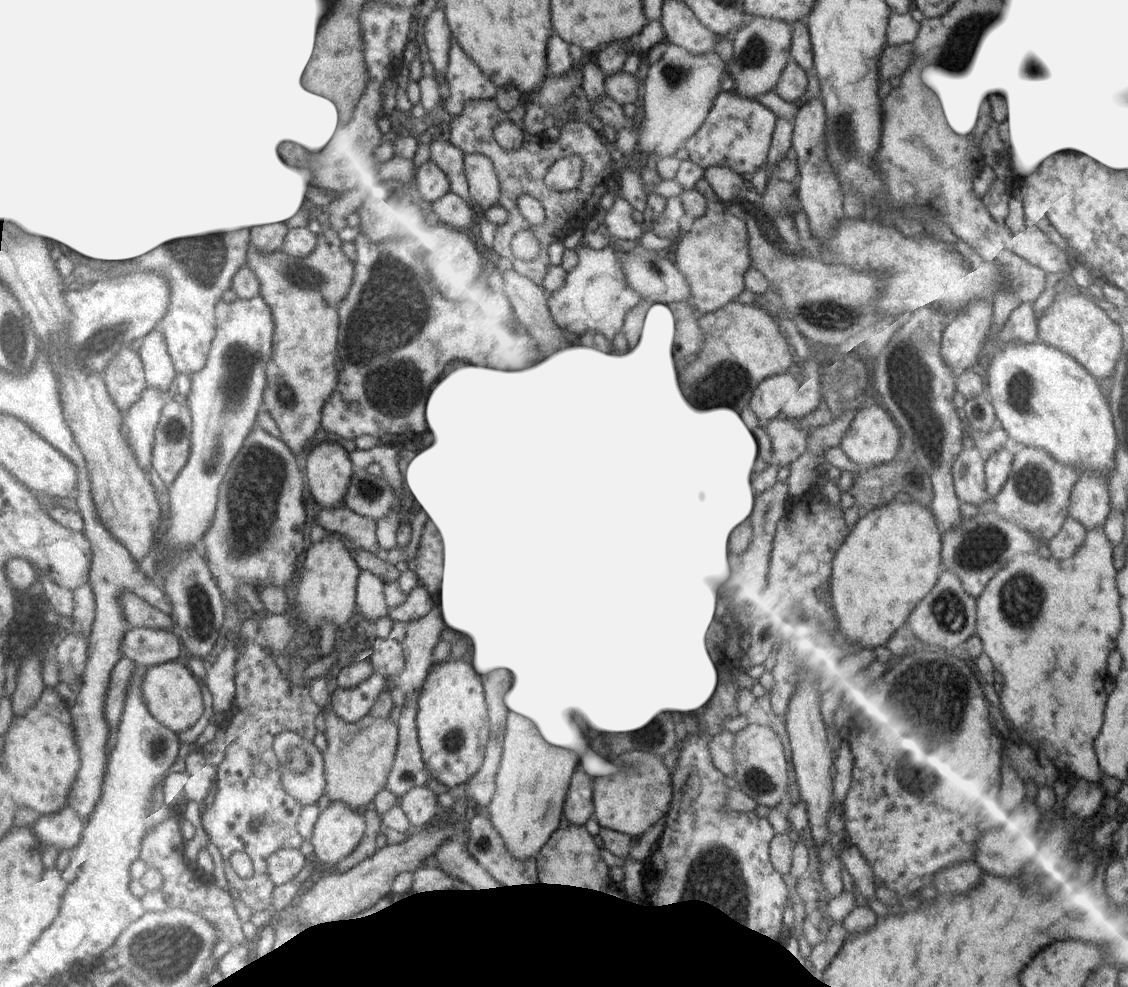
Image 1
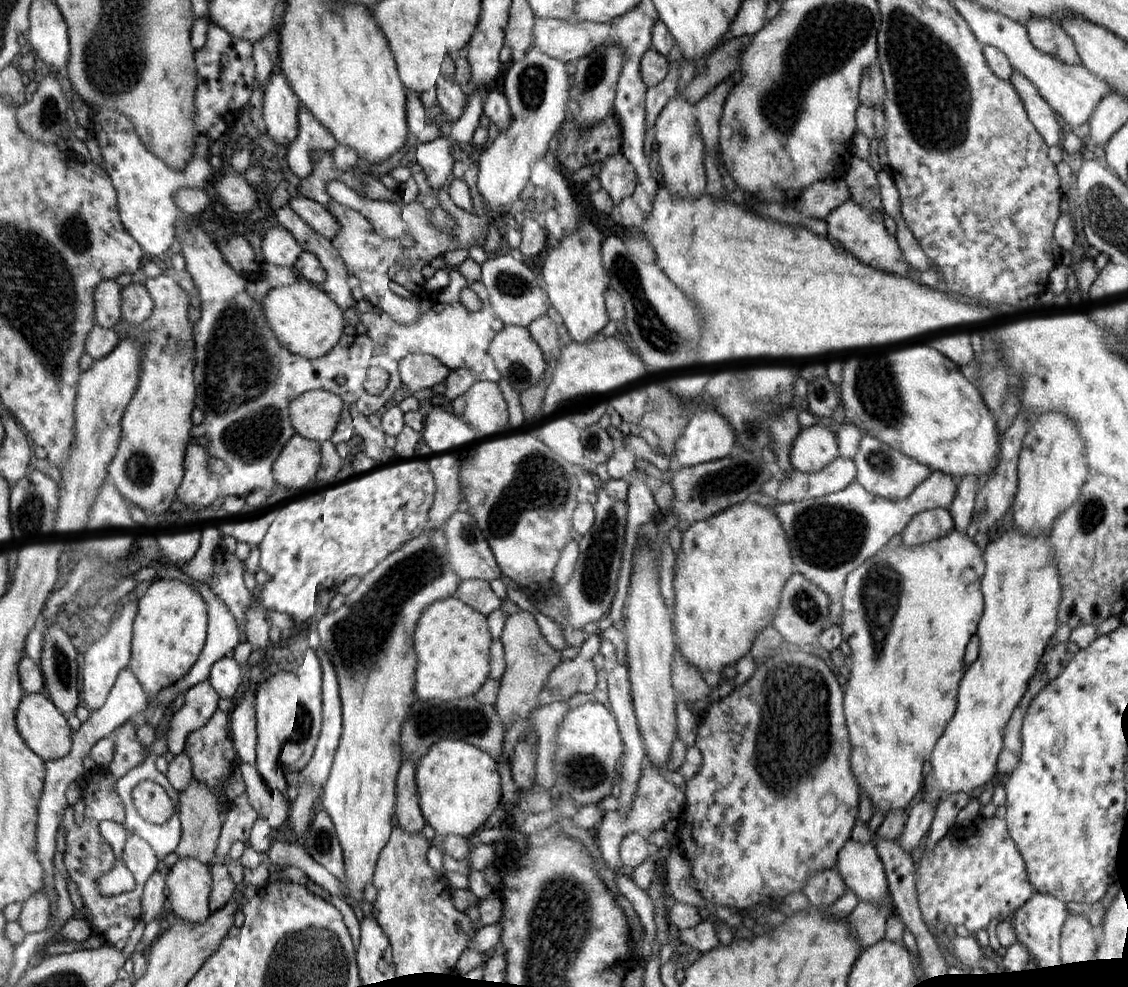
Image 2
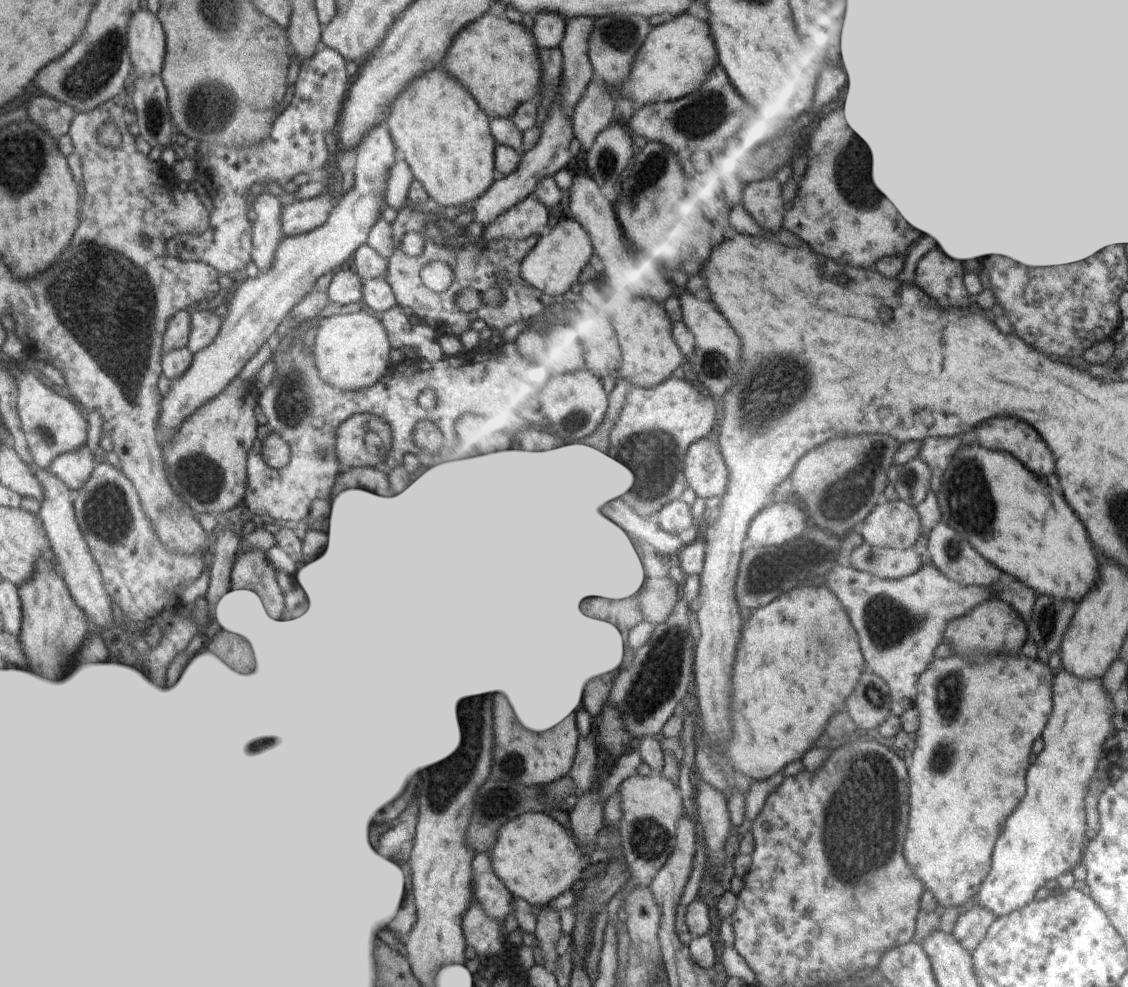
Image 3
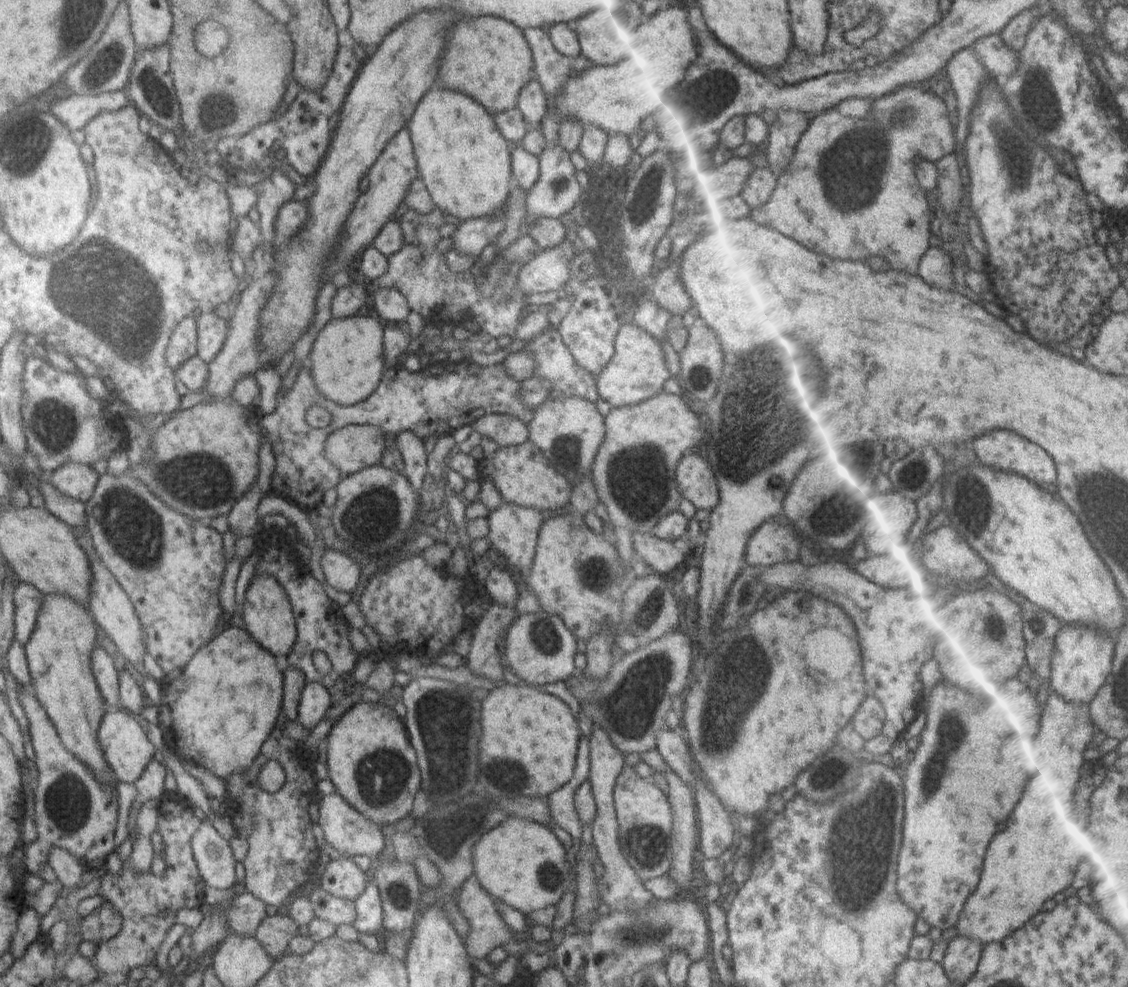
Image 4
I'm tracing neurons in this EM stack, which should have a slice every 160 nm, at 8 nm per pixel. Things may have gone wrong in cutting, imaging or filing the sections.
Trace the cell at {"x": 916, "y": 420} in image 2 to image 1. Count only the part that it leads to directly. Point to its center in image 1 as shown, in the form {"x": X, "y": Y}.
{"x": 1042, "y": 397}

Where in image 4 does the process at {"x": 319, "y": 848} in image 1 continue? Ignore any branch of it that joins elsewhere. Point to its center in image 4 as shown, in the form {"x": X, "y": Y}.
{"x": 242, "y": 962}

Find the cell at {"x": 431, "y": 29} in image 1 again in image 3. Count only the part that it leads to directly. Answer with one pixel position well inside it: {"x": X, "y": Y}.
{"x": 259, "y": 305}

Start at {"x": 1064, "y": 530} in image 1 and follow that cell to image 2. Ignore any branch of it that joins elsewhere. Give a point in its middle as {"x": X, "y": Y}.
{"x": 929, "y": 526}

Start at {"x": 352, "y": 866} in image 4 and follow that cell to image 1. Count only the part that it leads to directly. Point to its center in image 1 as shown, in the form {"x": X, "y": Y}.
{"x": 421, "y": 804}

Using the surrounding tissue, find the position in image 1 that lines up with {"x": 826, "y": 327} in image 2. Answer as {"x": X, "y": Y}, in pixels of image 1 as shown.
{"x": 981, "y": 300}

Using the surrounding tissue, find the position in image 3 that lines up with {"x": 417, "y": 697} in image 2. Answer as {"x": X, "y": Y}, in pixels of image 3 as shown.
{"x": 504, "y": 780}

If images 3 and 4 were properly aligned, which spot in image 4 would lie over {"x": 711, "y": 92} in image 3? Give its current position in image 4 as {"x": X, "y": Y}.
{"x": 713, "y": 80}

